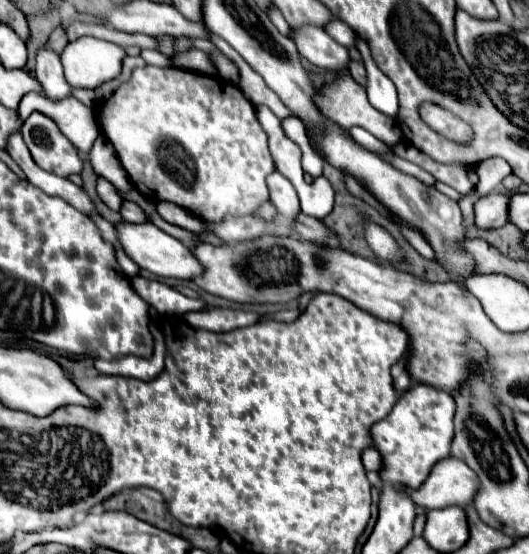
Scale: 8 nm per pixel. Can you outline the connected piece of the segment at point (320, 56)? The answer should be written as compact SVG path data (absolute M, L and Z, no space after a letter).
M303 25L299 29L291 29L289 37L295 41L299 55L321 69L339 71L349 65L347 49L343 49L343 45L337 45L337 41L333 41L319 27Z

